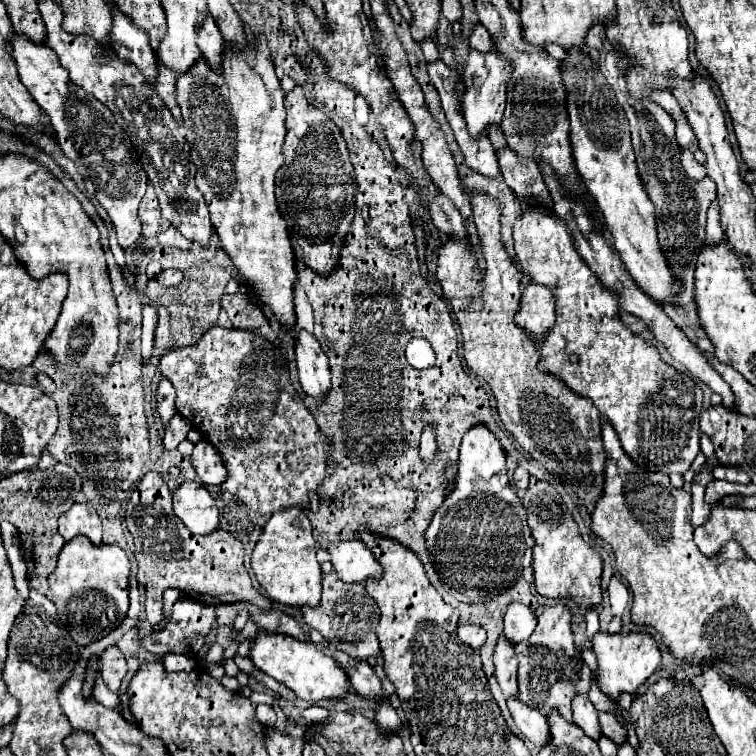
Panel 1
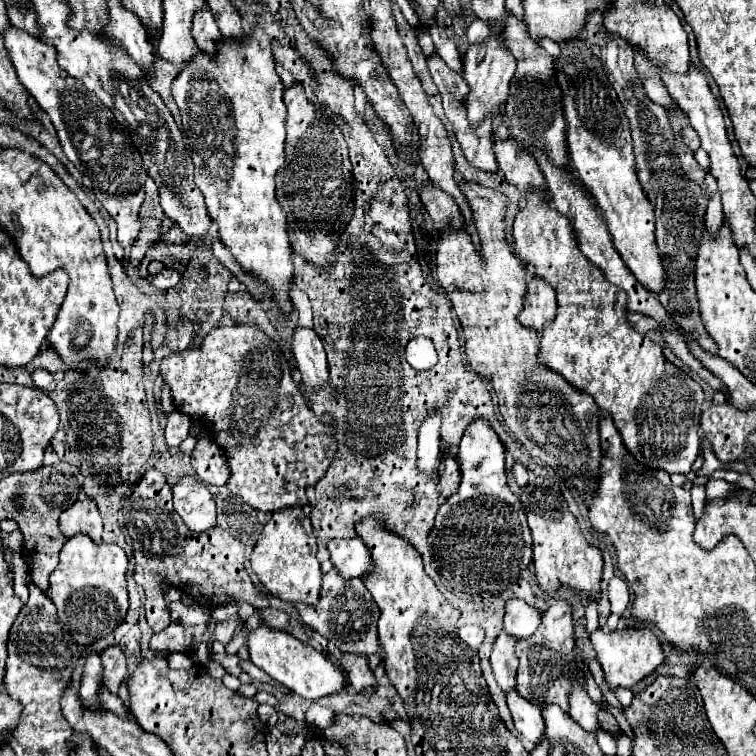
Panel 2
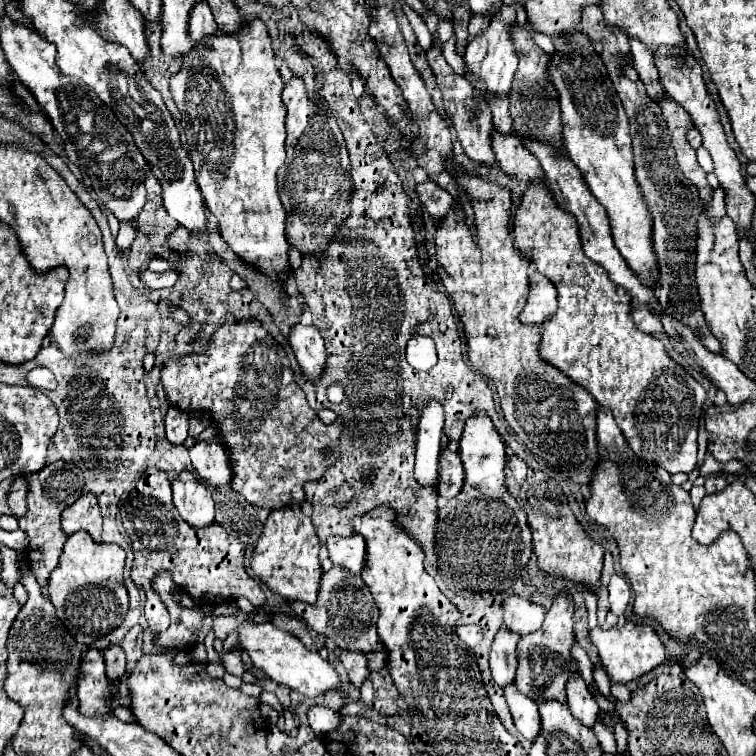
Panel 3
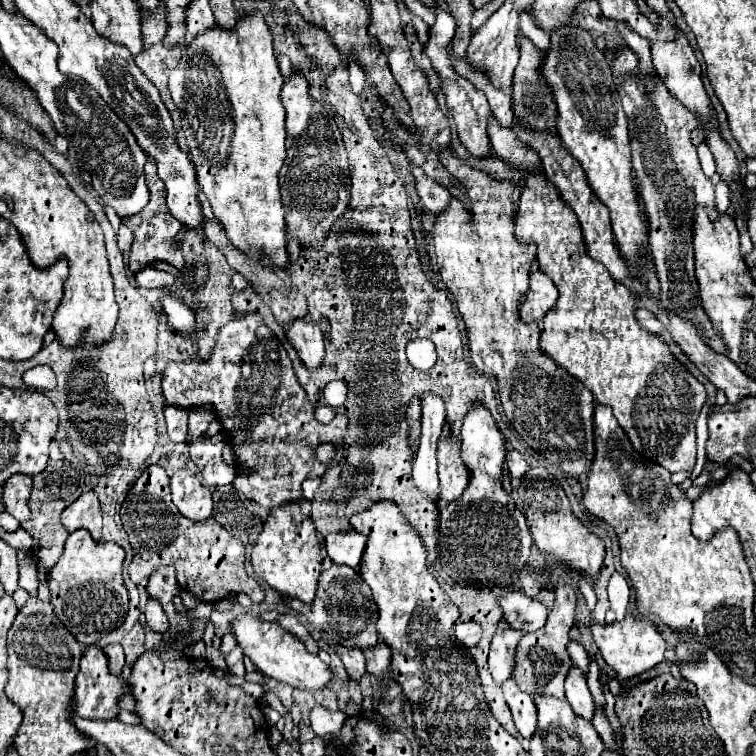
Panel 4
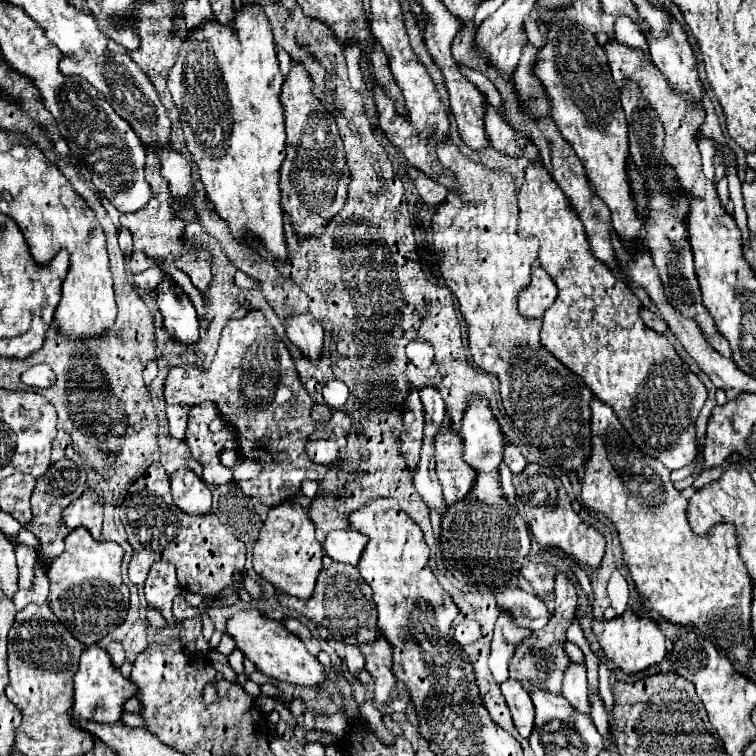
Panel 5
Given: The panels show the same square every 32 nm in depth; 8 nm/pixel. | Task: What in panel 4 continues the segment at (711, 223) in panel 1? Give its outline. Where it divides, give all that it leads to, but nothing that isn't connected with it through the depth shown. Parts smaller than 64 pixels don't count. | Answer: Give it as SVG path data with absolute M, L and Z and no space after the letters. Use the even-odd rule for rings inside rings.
M722 180L722 182L716 184L716 206L718 206L718 212L726 212L728 204L730 204L730 188Z

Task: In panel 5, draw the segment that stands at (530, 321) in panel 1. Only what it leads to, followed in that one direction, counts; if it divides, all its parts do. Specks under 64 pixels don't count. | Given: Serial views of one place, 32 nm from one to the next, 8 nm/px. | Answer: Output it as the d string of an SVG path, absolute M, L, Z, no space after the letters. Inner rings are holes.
M538 266L532 270L530 284L520 292L518 298L518 310L524 318L536 318L542 316L544 310L556 300L556 284L554 280L544 274L544 270Z

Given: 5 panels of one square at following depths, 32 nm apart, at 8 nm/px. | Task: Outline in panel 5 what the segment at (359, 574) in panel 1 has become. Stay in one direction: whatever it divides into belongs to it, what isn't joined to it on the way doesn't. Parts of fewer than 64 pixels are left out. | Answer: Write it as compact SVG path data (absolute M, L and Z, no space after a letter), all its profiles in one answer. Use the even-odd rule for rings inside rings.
M352 526L346 528L346 530L332 530L328 536L326 536L326 542L324 542L324 550L326 554L336 560L336 562L346 562L346 564L352 564L356 566L358 560L360 560L360 554L366 546L366 536L356 532Z

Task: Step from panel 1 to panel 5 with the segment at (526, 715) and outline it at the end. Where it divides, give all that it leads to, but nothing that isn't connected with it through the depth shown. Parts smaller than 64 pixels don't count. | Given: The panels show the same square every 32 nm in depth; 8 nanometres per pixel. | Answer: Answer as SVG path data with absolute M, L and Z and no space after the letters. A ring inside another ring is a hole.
M512 678L502 684L502 694L512 712L516 730L520 732L522 738L528 738L534 728L534 706L532 706L530 694L522 688L518 680L512 680Z

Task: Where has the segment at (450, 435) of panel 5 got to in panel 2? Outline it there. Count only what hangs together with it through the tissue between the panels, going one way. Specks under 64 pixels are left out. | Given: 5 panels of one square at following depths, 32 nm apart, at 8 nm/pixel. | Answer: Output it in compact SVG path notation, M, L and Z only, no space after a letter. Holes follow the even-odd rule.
M446 454L446 458L442 458L442 470L440 470L442 498L454 496L458 484L460 484L460 460L452 454Z

